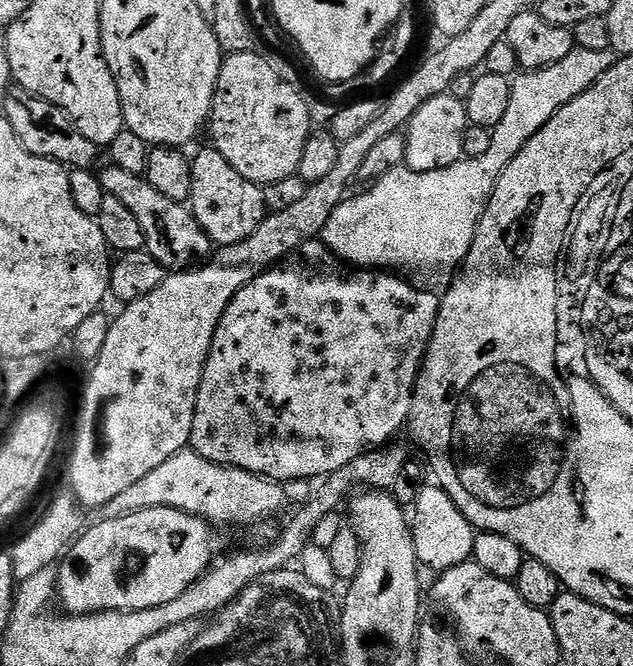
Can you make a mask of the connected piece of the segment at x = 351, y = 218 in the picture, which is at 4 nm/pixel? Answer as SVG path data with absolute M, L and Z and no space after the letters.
M577 46L562 62L554 62L545 68L524 70L512 80L512 95L510 107L506 110L506 118L491 129L492 141L490 150L484 148L486 154L477 160L463 159L454 166L434 170L433 172L415 172L413 168L401 166L390 170L365 190L361 196L349 195L330 214L330 222L326 222L322 233L322 243L337 260L356 270L387 270L407 278L415 287L423 288L426 292L443 294L447 292L456 273L460 271L464 259L470 254L470 246L476 237L476 227L480 224L482 214L490 202L496 189L502 170L515 156L520 153L522 146L562 110L574 98L578 98L586 90L616 65L617 53L611 50L586 50Z

